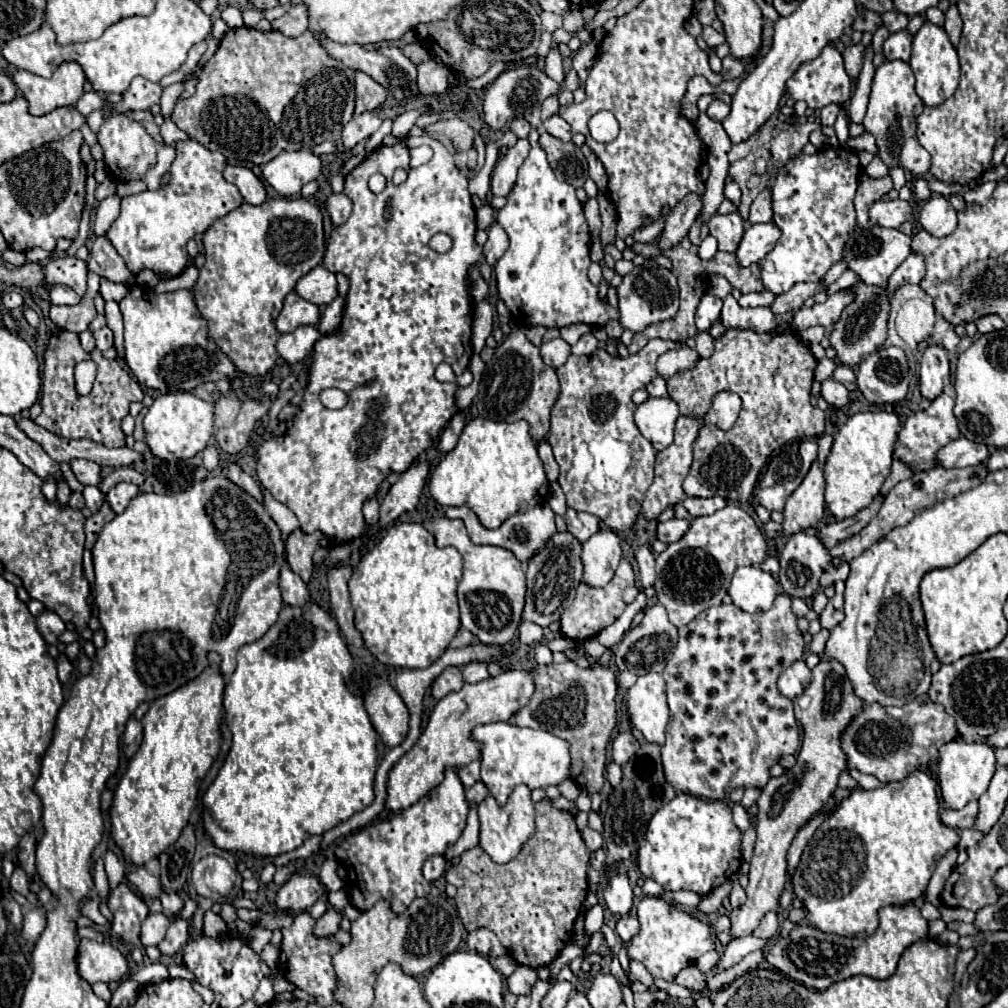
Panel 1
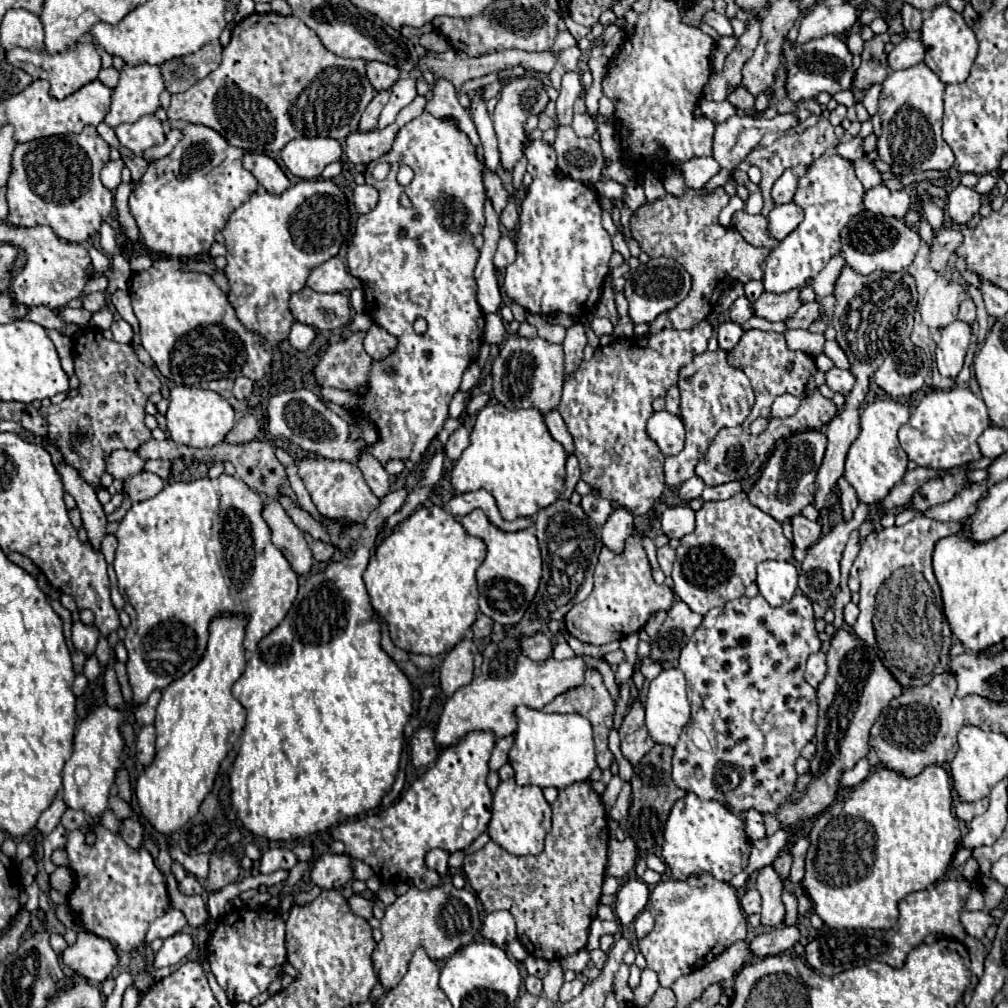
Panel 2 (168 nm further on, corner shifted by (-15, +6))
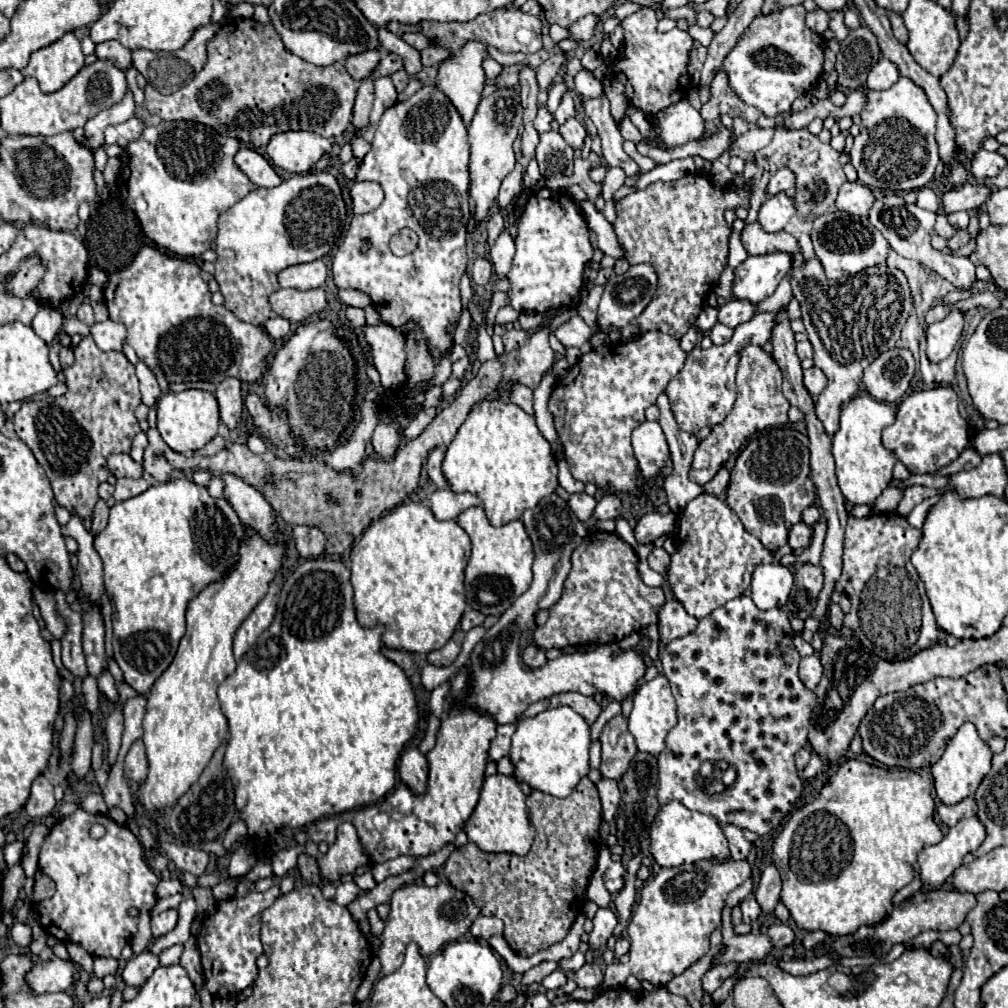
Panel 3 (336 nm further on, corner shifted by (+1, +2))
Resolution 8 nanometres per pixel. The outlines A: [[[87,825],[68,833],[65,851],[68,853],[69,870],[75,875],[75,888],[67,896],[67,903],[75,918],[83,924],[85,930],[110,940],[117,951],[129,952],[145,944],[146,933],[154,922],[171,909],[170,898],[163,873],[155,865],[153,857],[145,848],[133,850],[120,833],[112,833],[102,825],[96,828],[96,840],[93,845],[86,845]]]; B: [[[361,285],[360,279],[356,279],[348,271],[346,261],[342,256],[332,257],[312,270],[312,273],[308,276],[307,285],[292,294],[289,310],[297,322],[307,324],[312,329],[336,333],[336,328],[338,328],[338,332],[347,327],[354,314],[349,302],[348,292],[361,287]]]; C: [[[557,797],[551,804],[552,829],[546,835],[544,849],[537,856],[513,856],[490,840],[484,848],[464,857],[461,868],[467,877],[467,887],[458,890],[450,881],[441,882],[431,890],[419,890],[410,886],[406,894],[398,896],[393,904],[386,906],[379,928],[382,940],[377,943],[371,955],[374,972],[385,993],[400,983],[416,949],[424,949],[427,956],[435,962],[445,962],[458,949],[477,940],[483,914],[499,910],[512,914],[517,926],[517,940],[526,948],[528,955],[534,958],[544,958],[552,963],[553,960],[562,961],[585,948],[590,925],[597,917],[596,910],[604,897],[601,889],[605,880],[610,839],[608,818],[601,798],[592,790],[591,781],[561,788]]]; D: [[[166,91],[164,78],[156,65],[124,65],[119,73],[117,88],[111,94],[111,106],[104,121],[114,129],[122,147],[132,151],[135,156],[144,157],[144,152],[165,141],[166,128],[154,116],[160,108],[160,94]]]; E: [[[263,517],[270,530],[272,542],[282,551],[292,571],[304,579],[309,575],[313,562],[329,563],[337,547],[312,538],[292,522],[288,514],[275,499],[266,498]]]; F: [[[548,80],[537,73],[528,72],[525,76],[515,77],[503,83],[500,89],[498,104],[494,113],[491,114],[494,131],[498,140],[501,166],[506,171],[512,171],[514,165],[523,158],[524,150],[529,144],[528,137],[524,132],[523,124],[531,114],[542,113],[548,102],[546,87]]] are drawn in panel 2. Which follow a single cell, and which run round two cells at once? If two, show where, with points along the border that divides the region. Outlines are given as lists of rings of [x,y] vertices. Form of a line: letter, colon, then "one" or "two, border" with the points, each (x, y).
A: one
B: two, border (306, 285), (320, 292), (333, 293), (339, 291), (347, 293)
C: two, border (467, 887), (474, 892), (482, 914)
D: two, border (153, 114), (142, 115), (133, 122), (119, 123), (113, 128)
E: two, border (305, 533), (303, 538), (308, 544), (314, 560)
F: one

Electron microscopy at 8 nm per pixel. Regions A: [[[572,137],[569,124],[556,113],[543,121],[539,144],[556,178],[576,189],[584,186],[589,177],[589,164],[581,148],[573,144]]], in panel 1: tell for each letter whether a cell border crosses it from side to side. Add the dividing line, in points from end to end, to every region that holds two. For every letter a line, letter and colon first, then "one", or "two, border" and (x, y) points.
A: two, border (542, 130), (563, 141), (571, 142)

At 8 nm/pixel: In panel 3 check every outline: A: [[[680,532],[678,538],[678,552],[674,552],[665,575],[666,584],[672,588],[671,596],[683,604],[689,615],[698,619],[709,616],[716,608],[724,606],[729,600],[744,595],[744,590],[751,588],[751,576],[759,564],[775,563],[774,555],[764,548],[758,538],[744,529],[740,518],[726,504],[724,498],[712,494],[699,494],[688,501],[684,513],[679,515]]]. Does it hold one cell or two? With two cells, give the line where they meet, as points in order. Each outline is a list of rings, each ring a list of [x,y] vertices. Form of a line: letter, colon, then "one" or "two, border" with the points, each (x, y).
A: one

